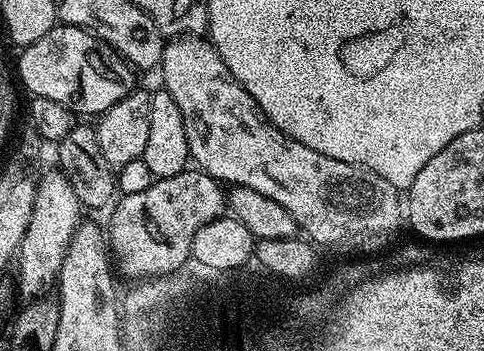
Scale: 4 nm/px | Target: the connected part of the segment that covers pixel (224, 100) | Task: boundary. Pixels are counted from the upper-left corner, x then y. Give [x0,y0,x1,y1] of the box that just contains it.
[158,36,402,254]

